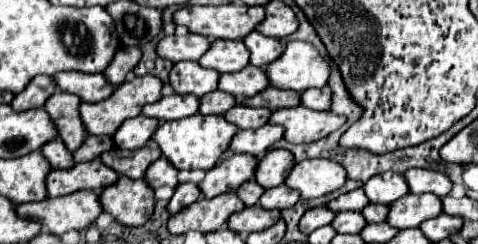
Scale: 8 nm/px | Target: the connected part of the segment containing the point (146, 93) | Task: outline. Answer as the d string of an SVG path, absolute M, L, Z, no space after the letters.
M142 76L142 78L132 78L132 80L126 80L126 84L118 86L114 90L114 96L110 96L110 100L104 100L104 102L96 102L96 104L80 104L80 114L82 114L82 122L86 124L86 130L90 134L96 134L96 136L114 136L116 130L122 126L124 120L128 118L134 118L142 112L142 106L146 104L152 104L152 102L158 102L160 100L160 90L162 90L164 82L156 76Z

